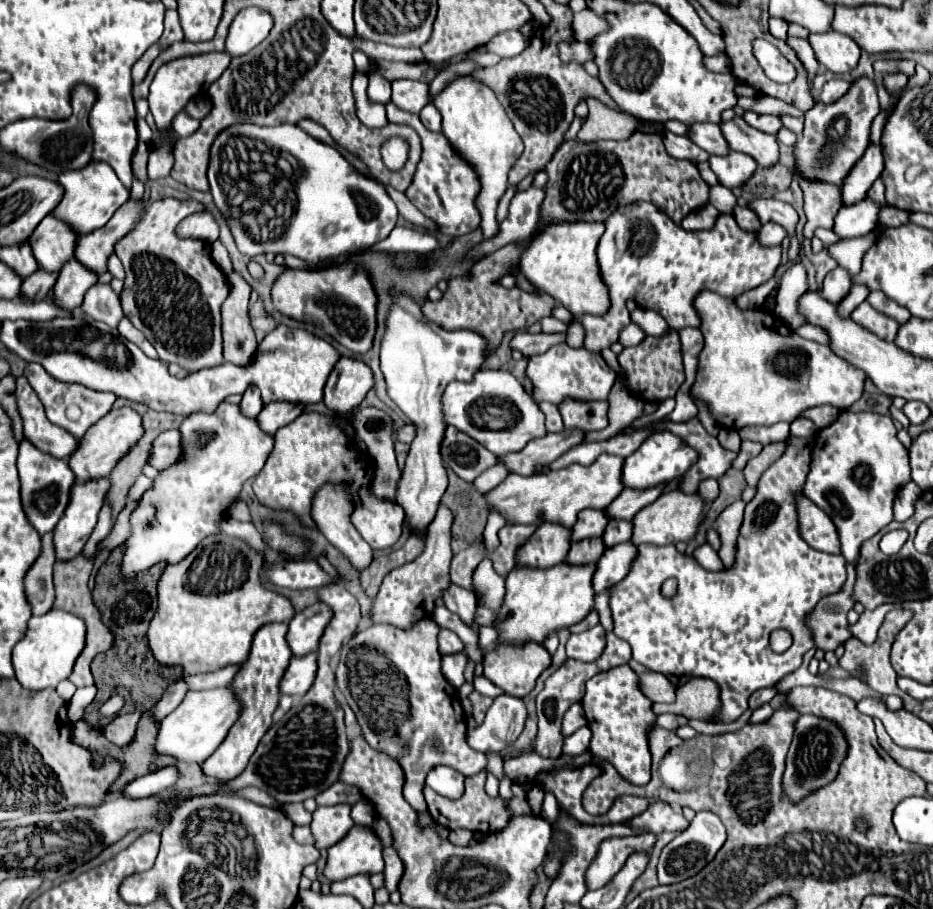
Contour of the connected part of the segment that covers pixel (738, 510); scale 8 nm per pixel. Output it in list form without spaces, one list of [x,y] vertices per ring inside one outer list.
[[[738,500],[732,506],[728,506],[720,514],[720,518],[718,518],[718,534],[720,534],[720,540],[722,540],[722,548],[720,548],[718,556],[722,558],[726,568],[734,566],[736,540],[738,540],[738,534],[740,534],[740,524],[742,524],[744,508],[746,508],[746,502]]]

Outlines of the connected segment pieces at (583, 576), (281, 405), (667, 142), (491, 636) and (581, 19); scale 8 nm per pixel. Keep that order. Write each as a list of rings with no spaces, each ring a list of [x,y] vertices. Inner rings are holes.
[[[566,562],[546,570],[530,566],[518,566],[512,570],[512,574],[506,578],[506,598],[504,606],[500,608],[500,622],[496,622],[496,630],[500,634],[498,642],[520,644],[536,640],[542,644],[548,634],[582,622],[594,608],[594,572],[596,564],[574,566]]]
[[[270,402],[264,406],[264,410],[258,414],[260,426],[268,430],[268,434],[274,434],[282,426],[290,424],[304,412],[302,404],[292,404],[292,402]]]
[[[664,132],[664,146],[670,156],[674,158],[686,158],[690,162],[706,162],[710,158],[708,152],[700,150],[694,142],[690,142],[686,136],[676,136],[672,132]]]
[[[491,626],[479,627],[479,646],[481,649],[495,646],[497,643],[498,634]]]
[[[586,7],[582,12],[574,14],[572,20],[572,32],[574,38],[580,42],[588,42],[588,38],[592,38],[592,34],[596,34],[596,30],[604,30],[604,22],[600,22],[600,18],[596,18],[596,13]]]

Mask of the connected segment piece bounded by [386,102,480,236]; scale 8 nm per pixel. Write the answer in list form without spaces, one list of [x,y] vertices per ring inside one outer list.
[[[394,102],[386,104],[386,116],[388,122],[398,124],[410,124],[422,138],[422,160],[416,168],[414,180],[410,188],[406,190],[408,200],[430,220],[438,224],[438,232],[448,236],[462,236],[477,229],[480,225],[480,212],[476,208],[476,196],[480,192],[480,178],[470,162],[466,162],[444,138],[442,132],[430,132],[424,130],[424,124],[420,122],[418,114],[400,110],[394,106]]]

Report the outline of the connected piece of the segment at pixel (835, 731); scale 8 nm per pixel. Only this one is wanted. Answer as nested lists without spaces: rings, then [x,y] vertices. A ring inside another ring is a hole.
[[[806,714],[806,716],[800,716],[796,722],[796,732],[794,732],[790,752],[792,752],[792,760],[786,766],[786,772],[782,778],[782,790],[784,790],[784,796],[796,804],[804,800],[808,794],[836,780],[840,764],[848,754],[848,740],[844,738],[844,732],[840,730],[840,726],[836,726],[836,722]]]

